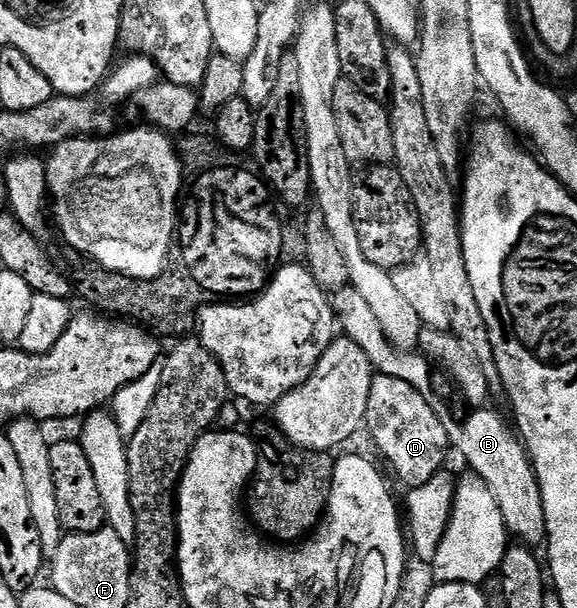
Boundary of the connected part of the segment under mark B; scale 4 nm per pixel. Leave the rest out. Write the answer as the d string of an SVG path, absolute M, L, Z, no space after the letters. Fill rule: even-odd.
M474 410L473 416L455 431L455 451L469 462L468 470L478 475L491 489L491 493L495 493L495 501L499 501L499 509L503 513L506 532L530 549L540 548L540 543L542 546L546 542L545 514L533 463L510 420L508 423L499 412L489 410Z

